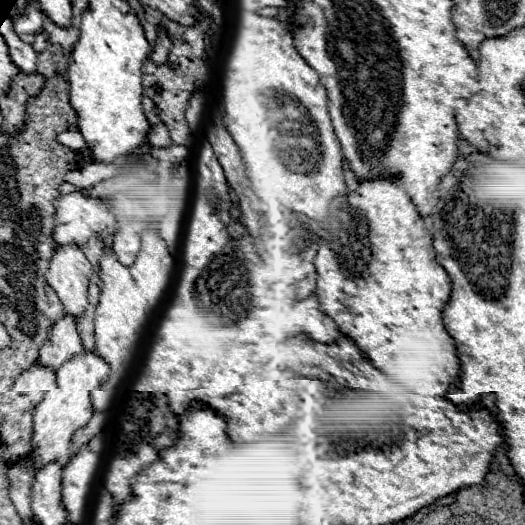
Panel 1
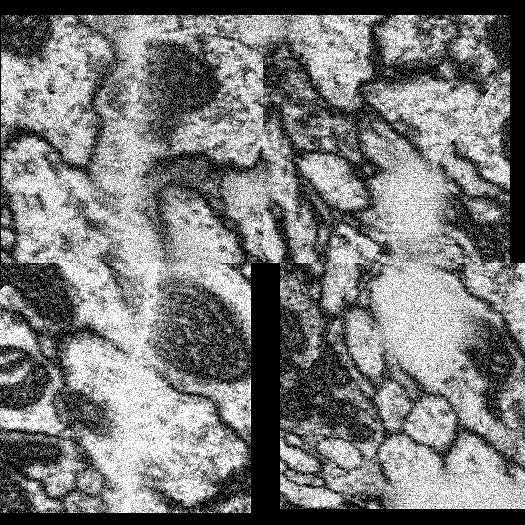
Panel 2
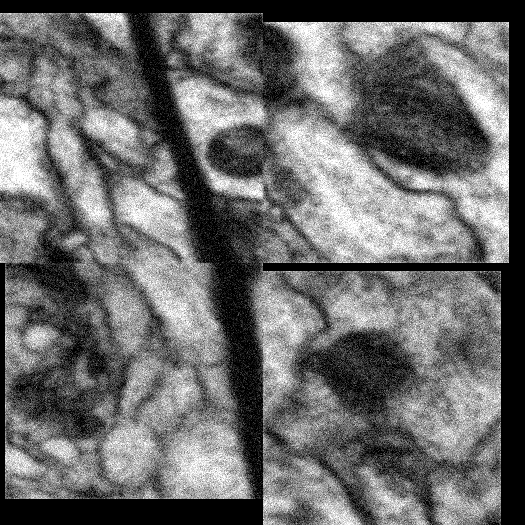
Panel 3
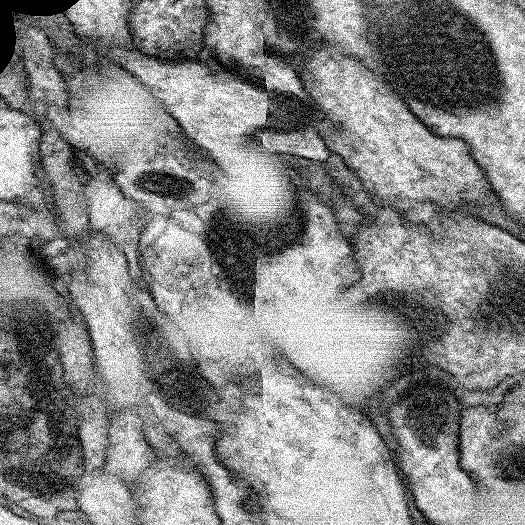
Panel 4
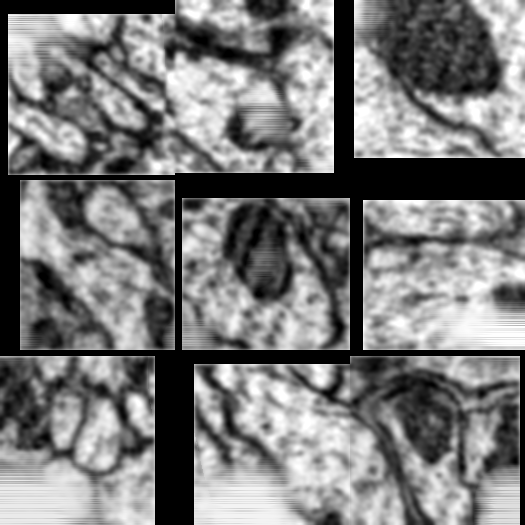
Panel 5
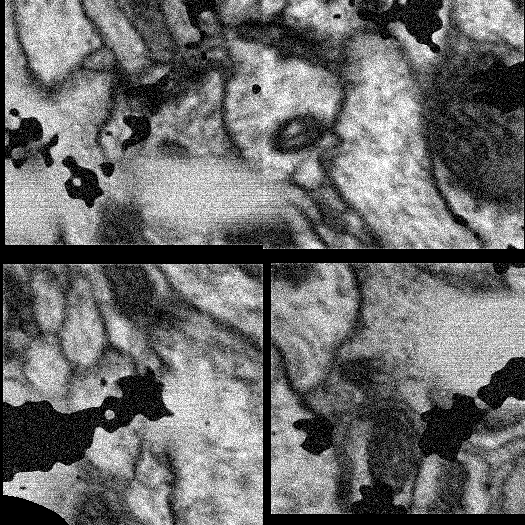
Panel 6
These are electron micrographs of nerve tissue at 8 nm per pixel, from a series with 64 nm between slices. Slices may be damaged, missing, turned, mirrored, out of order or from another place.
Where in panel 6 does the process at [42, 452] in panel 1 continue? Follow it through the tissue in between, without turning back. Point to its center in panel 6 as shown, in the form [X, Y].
[47, 369]

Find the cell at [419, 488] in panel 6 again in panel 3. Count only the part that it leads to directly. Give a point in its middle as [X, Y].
[482, 515]

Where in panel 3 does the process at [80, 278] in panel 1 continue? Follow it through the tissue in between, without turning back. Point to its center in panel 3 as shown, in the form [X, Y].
[129, 319]

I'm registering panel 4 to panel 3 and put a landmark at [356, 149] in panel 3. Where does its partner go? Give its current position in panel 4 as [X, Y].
[398, 100]

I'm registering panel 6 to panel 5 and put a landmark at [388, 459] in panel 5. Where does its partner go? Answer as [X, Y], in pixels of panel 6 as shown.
[341, 492]

